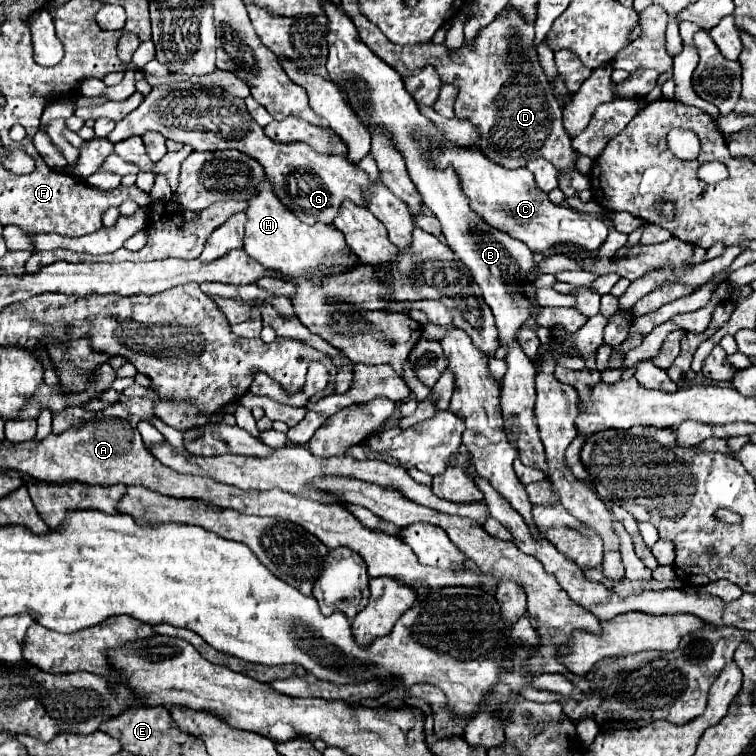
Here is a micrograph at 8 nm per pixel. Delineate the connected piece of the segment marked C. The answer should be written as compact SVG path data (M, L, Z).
M449 144L447 148L439 148L439 152L431 156L431 162L435 164L435 168L455 168L461 190L469 198L471 210L477 216L483 216L483 220L493 228L525 242L533 252L545 252L555 244L575 244L583 250L595 252L609 234L609 228L603 220L577 212L569 206L557 206L549 202L547 194L537 188L527 168L503 168L487 160L479 152L479 148L455 148L453 144Z

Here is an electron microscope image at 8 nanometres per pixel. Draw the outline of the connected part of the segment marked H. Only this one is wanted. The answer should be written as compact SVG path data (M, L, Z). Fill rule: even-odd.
M265 180L263 188L249 200L245 210L247 224L245 224L245 252L255 258L261 266L271 270L281 270L289 278L303 278L303 280L323 280L321 274L311 274L321 262L329 260L339 250L349 250L345 244L343 234L329 224L313 224L307 226L295 214L279 202L275 196L271 182Z

